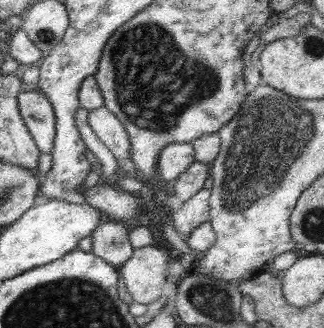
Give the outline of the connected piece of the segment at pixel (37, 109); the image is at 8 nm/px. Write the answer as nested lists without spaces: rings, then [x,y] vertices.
[[[21,91],[17,96],[20,115],[37,147],[43,153],[53,151],[56,117],[51,102],[41,91]]]

